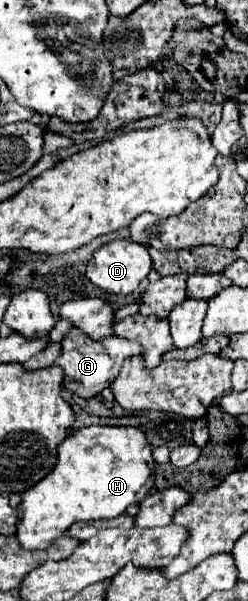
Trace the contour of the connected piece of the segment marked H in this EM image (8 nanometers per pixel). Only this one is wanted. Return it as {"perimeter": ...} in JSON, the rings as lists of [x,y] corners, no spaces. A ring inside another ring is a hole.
{"perimeter":[[[91,425],[75,431],[59,445],[59,461],[53,471],[39,481],[35,487],[23,493],[23,501],[19,505],[19,521],[17,521],[17,539],[25,549],[47,549],[49,543],[61,537],[73,523],[77,521],[93,521],[93,519],[113,519],[125,513],[129,505],[141,503],[155,483],[155,459],[151,453],[151,445],[141,429],[137,427],[103,427]]]}

